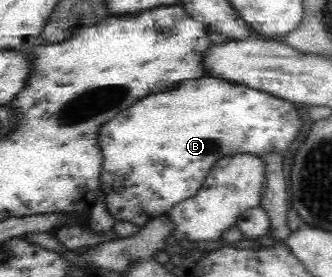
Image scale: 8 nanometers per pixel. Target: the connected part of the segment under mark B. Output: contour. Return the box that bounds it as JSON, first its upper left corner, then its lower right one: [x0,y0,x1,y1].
[97,78,304,227]

